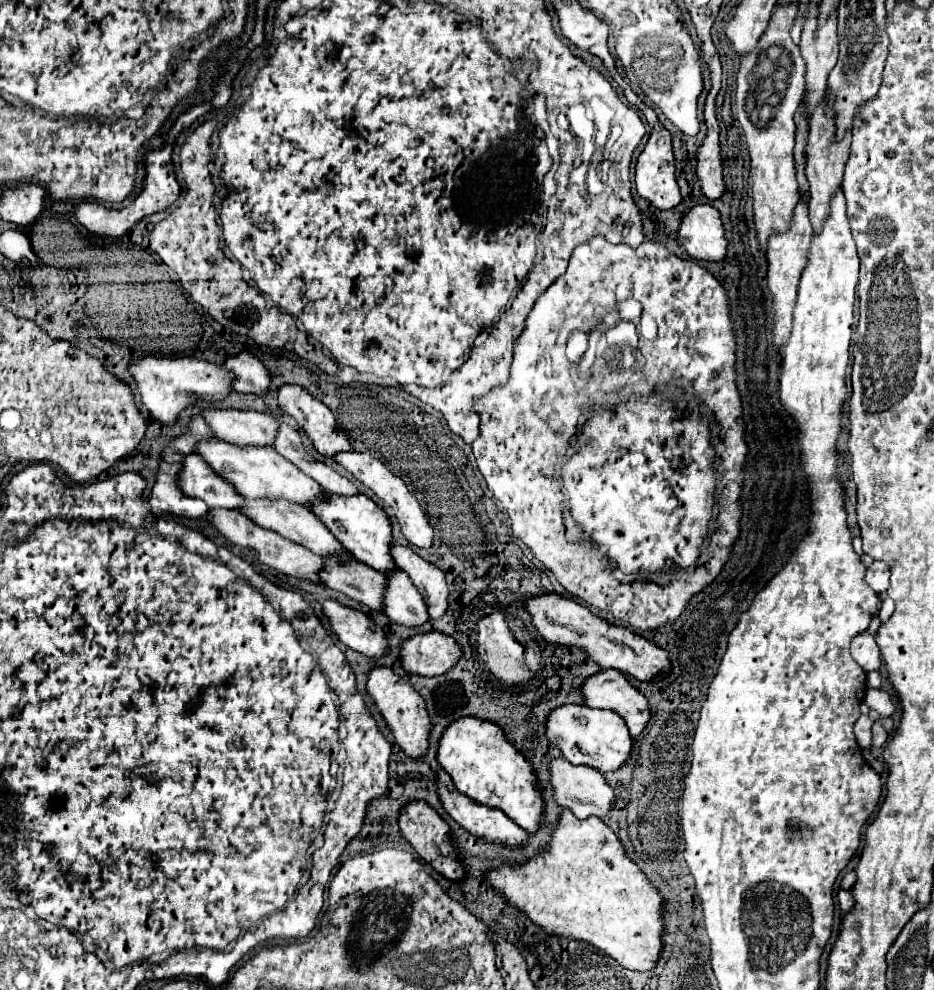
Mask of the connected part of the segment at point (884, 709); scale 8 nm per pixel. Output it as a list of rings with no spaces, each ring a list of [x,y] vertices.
[[[868,688],[864,704],[870,710],[876,710],[880,714],[880,718],[890,718],[896,714],[896,704],[892,700],[892,696],[886,690],[878,690],[878,688]]]

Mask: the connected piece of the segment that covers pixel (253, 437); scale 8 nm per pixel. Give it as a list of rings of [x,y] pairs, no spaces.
[[[208,406],[202,416],[220,440],[236,446],[274,446],[278,434],[278,422],[262,412]]]

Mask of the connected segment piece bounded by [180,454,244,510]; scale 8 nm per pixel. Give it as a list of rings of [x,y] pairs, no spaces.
[[[190,454],[182,462],[180,486],[184,494],[204,500],[210,508],[244,508],[244,498],[236,492],[236,488],[220,478],[198,454]]]

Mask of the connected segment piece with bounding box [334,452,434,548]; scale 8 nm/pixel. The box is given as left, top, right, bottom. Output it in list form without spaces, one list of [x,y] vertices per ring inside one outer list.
[[[342,452],[334,458],[340,466],[344,466],[356,480],[360,480],[364,486],[368,486],[380,500],[384,500],[388,506],[392,506],[392,510],[396,512],[396,520],[402,528],[402,534],[406,536],[406,540],[418,548],[430,548],[432,546],[432,536],[434,530],[424,514],[424,510],[420,508],[418,500],[410,494],[410,490],[406,488],[404,480],[400,476],[396,476],[394,472],[390,472],[380,460],[372,458],[370,454],[360,454],[360,452]]]

